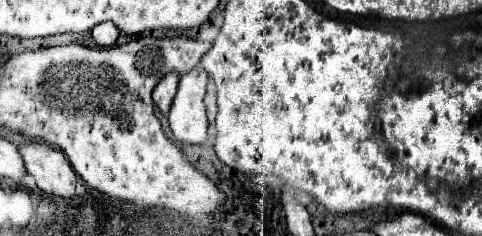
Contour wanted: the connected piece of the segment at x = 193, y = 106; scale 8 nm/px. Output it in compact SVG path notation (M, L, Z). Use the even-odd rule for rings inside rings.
M195 66L179 80L179 90L169 112L169 124L179 142L203 144L207 140L209 122L203 104L205 86L207 74L201 70L201 66Z

